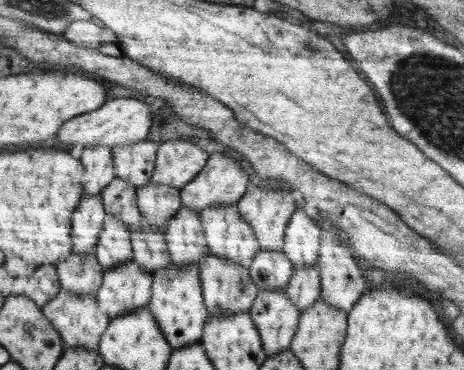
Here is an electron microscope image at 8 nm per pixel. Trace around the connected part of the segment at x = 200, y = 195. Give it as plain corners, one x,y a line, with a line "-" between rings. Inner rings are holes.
214,152
211,154
211,166
207,166
207,170
203,170
203,174
199,174
199,178
191,182
191,186
181,188
181,206
197,214
209,206
236,206
243,194
247,193
247,184
249,176
243,172
243,168
239,168
229,156

